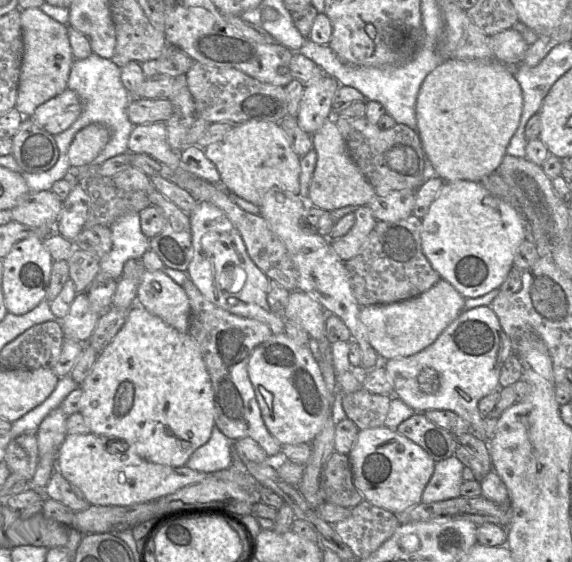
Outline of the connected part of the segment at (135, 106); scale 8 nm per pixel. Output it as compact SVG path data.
M131 98L127 107L130 122L136 125L166 122L173 113L173 106L167 98Z

